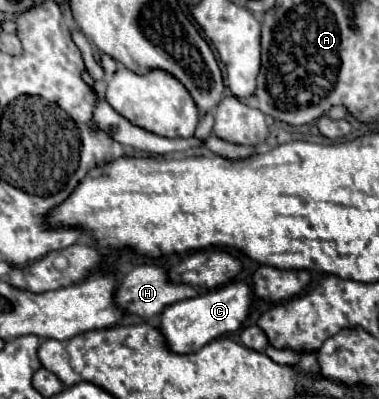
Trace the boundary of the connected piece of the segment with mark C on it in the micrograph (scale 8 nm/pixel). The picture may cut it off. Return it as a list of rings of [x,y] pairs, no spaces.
[[[233,281],[215,291],[207,291],[207,293],[201,293],[199,297],[185,299],[185,301],[165,307],[165,311],[161,313],[163,321],[161,321],[159,329],[165,335],[171,351],[181,353],[181,355],[195,353],[209,341],[213,341],[225,333],[237,331],[241,327],[241,323],[249,317],[251,305],[253,305],[251,285],[245,281]]]

